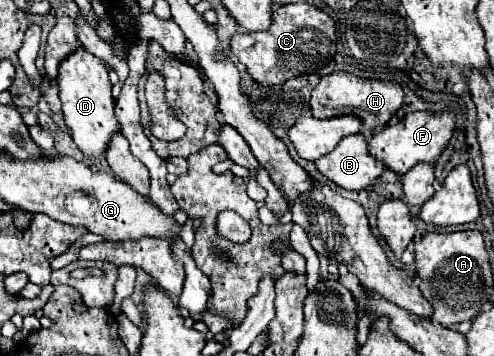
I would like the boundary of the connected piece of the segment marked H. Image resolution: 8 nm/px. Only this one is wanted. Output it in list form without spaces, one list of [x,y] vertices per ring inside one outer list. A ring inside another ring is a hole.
[[[337,71],[321,77],[321,81],[311,91],[311,113],[317,119],[329,119],[345,113],[355,113],[363,119],[365,129],[381,129],[403,105],[403,87],[397,81],[381,79],[363,79],[345,71]]]

